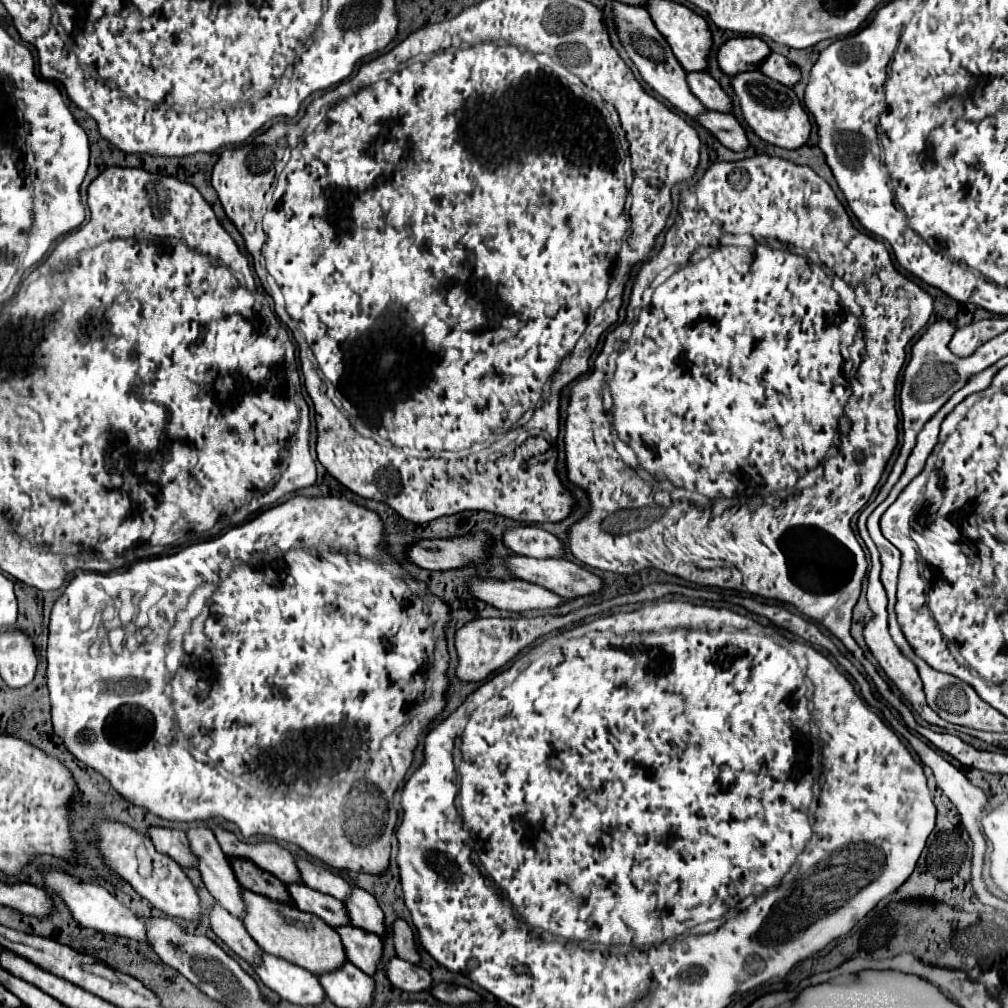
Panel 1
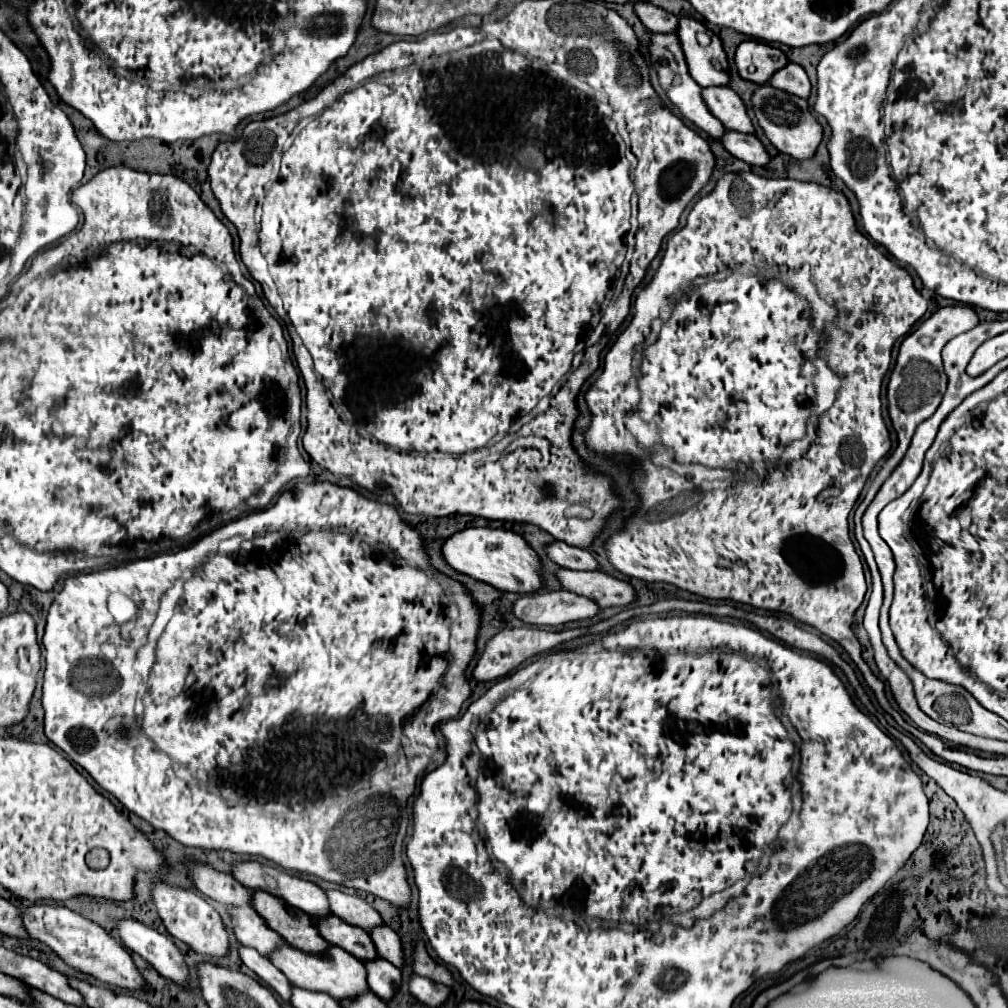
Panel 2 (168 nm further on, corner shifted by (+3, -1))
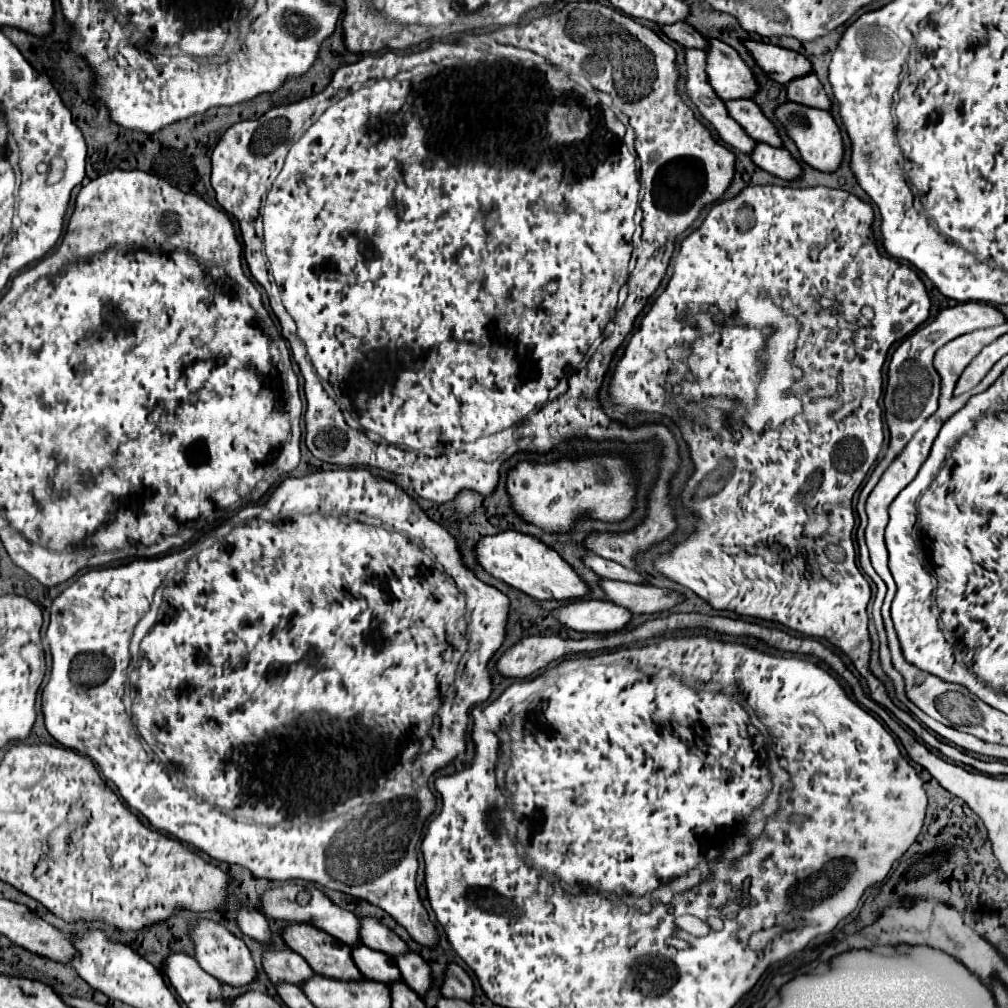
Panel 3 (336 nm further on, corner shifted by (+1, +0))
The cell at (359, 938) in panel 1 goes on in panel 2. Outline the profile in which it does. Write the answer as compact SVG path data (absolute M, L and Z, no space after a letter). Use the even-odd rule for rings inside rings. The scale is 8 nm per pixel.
M385 958L365 960L363 966L367 970L369 988L375 990L375 994L379 994L379 998L383 998L385 1002L391 1000L391 996L395 992L395 986L399 986L399 982L401 982L399 968L393 966L391 962L387 962Z

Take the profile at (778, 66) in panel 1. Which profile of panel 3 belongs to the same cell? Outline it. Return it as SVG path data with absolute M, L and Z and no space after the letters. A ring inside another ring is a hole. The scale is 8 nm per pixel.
M813 73L805 75L797 81L791 81L787 85L787 95L791 101L805 105L805 107L815 107L815 109L823 109L823 111L831 111L831 107L833 107L829 95L825 93L823 85L819 83L819 79Z

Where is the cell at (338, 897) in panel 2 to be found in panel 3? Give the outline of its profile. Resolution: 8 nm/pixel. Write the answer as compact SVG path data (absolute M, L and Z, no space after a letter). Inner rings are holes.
M361 917L361 939L369 949L381 951L391 957L395 957L397 953L399 955L409 953L409 947L405 945L405 941L395 931L381 925L373 917Z

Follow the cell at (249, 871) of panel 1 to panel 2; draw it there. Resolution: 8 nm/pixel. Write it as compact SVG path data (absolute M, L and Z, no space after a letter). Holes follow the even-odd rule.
M263 890L253 892L251 906L267 920L267 926L287 942L295 942L295 946L303 946L303 950L323 952L327 948L327 942L319 936L311 918L307 918L303 910L295 910L281 898L265 894Z

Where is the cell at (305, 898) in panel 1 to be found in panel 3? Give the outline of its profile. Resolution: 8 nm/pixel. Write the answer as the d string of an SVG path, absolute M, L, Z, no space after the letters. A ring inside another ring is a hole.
M359 945L359 947L353 947L353 959L355 959L359 971L365 977L369 977L371 981L385 983L385 985L393 985L397 979L403 981L399 969L395 967L395 959L385 953Z

